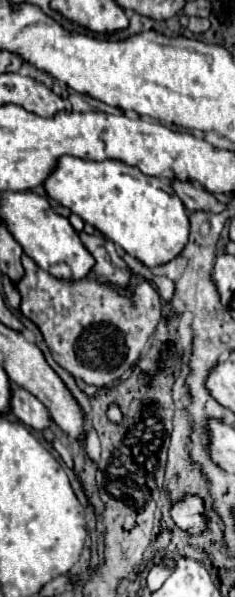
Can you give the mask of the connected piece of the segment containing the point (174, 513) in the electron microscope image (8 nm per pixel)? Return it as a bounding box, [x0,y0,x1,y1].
[171,497,205,533]

